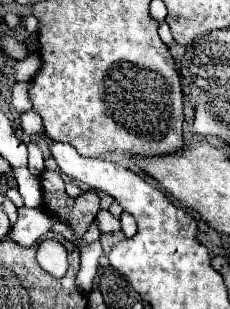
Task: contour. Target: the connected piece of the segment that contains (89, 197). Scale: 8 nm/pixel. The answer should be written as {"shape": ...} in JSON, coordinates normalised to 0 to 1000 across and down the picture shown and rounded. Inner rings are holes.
{"shape":[[[196,550],[170,570],[178,608],[187,608],[187,660],[178,673],[222,699],[291,725],[335,770],[361,770],[361,757],[387,744],[422,699],[422,628],[413,621],[361,621],[335,647],[300,641],[283,621],[283,589],[265,583],[257,557]]]}

